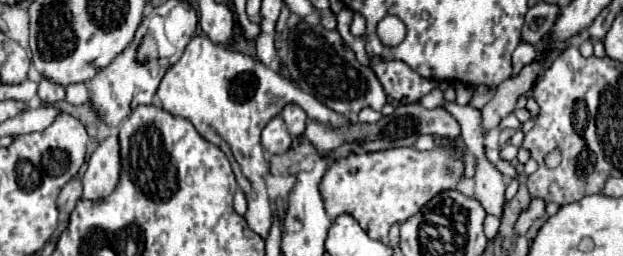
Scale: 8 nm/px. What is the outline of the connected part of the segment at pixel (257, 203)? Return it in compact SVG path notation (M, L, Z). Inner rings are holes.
M194 36L190 40L182 58L162 78L156 94L166 112L186 118L192 124L194 120L208 120L218 136L230 146L234 160L242 170L242 176L250 182L250 188L242 188L248 200L248 210L244 218L248 226L262 238L268 236L268 228L272 224L272 204L266 194L268 162L260 144L260 132L264 130L268 120L278 116L286 104L298 104L310 120L320 120L322 124L330 126L344 126L350 122L348 118L320 104L312 94L282 78L280 72L260 64L246 54L224 50L206 36Z

